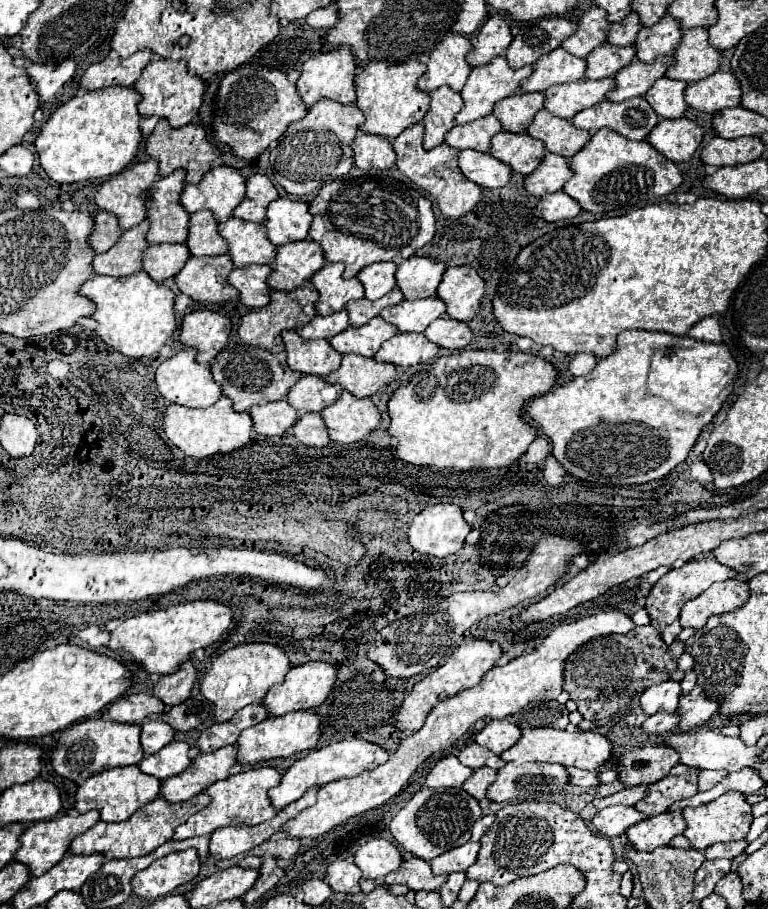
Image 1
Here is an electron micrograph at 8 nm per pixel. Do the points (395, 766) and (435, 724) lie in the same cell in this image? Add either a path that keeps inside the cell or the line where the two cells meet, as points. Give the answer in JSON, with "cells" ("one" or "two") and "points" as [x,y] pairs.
{"cells":"one","points":[[421,746]]}

